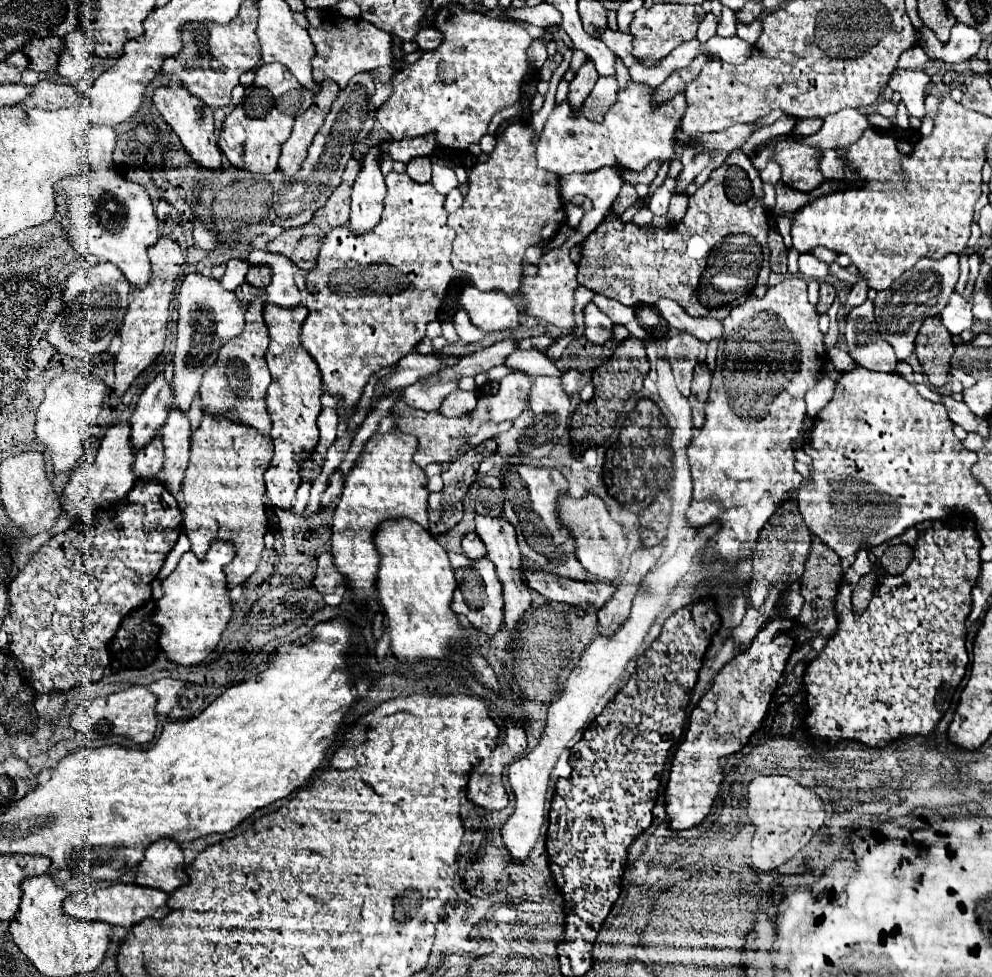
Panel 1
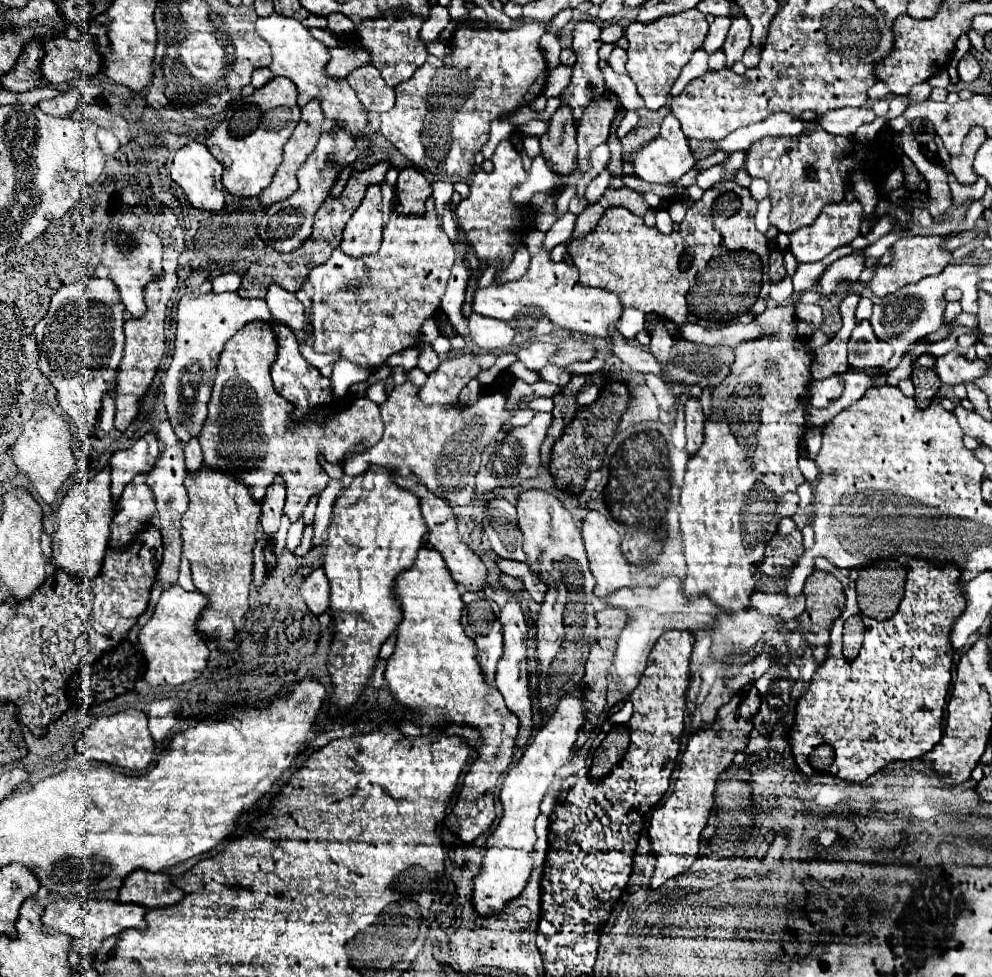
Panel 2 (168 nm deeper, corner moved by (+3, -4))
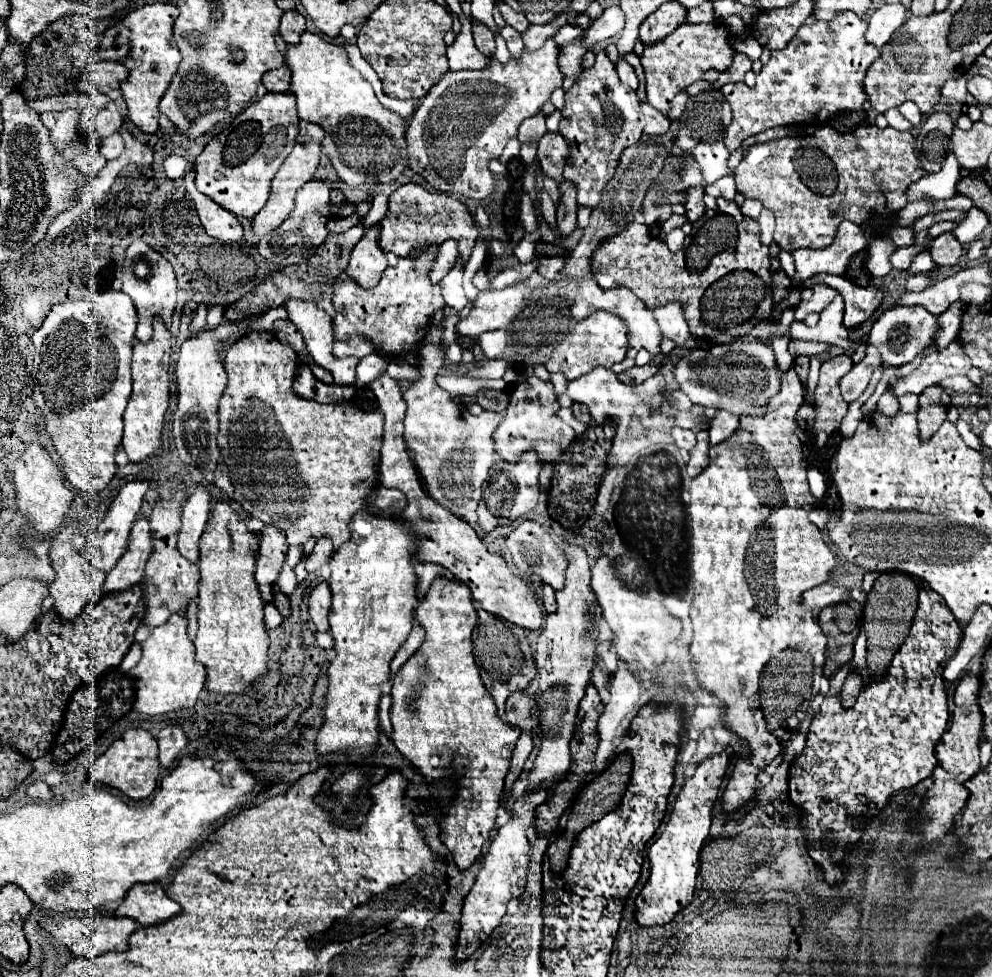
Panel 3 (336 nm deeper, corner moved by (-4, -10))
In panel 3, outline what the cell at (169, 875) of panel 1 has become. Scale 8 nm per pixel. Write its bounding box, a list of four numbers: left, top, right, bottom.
[115,883,181,925]

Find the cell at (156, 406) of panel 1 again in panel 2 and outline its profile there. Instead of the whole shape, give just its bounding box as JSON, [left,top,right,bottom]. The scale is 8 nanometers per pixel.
[110,435,160,503]

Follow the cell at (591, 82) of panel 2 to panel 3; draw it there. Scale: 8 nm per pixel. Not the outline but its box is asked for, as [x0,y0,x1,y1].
[559,51,645,207]

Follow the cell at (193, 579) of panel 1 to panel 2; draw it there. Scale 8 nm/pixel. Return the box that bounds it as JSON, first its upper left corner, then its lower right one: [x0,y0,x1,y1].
[138,585,210,687]

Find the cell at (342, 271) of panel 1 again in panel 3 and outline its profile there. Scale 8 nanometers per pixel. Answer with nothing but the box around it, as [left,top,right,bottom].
[333,243,445,357]

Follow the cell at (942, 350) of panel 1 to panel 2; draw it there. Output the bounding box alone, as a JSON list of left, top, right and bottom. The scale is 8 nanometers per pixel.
[912,355,940,409]

